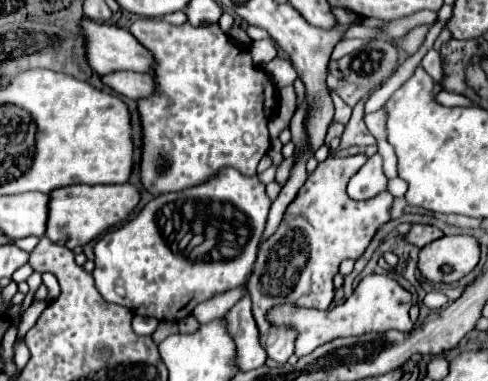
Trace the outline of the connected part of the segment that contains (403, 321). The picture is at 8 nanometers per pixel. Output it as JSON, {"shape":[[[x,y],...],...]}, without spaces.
{"shape":[[[373,274],[365,276],[361,284],[355,288],[353,296],[345,300],[341,306],[321,312],[313,308],[301,308],[297,304],[279,304],[267,312],[267,320],[275,326],[289,326],[297,332],[295,356],[301,358],[313,352],[317,346],[339,336],[361,336],[367,332],[387,332],[387,330],[411,332],[413,322],[409,320],[409,308],[411,308],[411,294],[405,288],[401,288],[389,276]]]}

